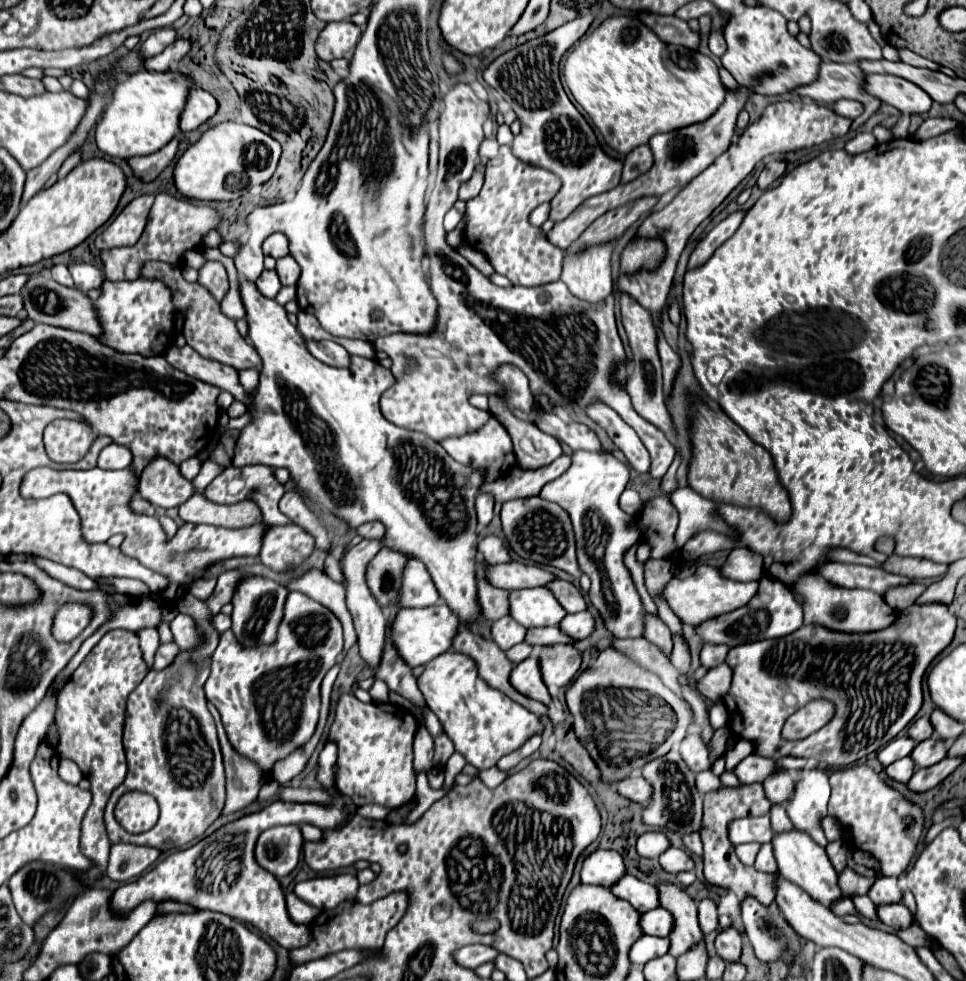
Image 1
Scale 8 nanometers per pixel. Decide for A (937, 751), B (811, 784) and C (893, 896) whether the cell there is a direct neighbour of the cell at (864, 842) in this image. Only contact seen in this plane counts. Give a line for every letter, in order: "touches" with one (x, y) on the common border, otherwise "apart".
A: apart
B: touches (830, 793)
C: touches (889, 876)

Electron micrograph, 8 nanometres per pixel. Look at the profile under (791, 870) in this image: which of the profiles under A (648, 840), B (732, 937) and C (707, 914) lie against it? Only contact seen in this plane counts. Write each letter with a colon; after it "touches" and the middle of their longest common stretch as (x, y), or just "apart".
A: apart
B: apart
C: apart

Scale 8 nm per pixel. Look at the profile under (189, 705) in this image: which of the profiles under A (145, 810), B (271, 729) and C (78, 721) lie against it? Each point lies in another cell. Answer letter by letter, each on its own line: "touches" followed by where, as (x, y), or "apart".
A: touches (126, 829)
B: touches (210, 670)
C: touches (125, 757)

